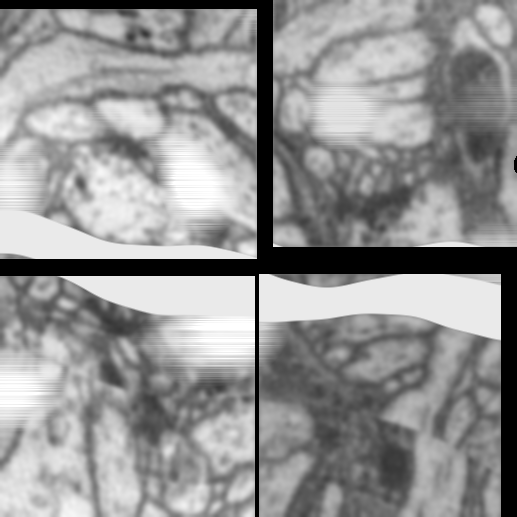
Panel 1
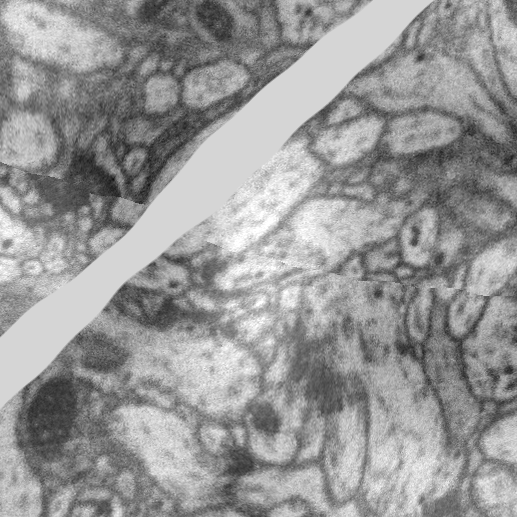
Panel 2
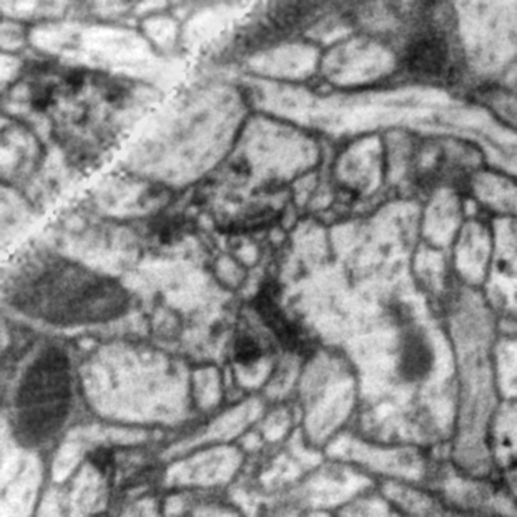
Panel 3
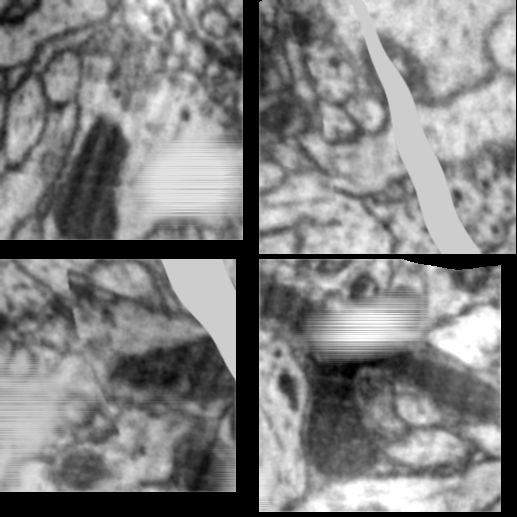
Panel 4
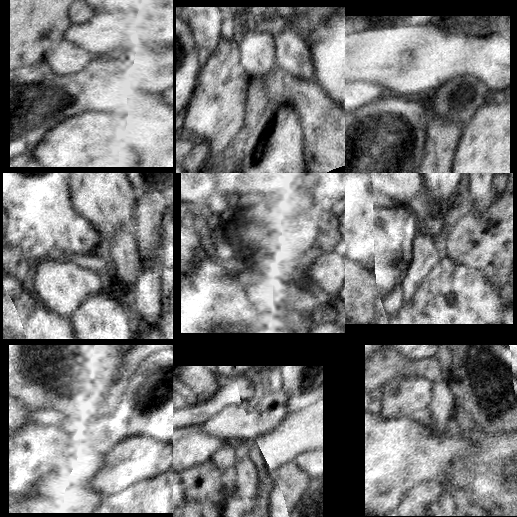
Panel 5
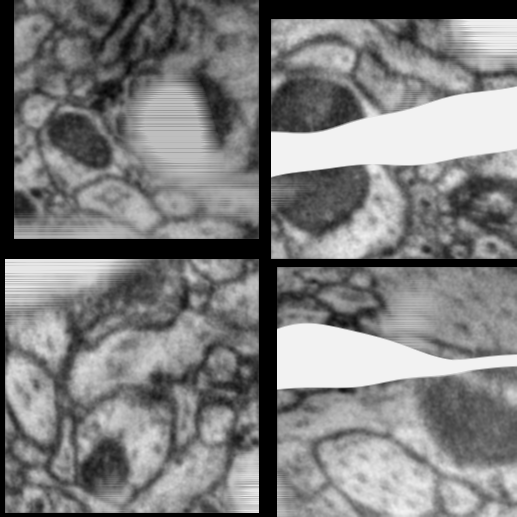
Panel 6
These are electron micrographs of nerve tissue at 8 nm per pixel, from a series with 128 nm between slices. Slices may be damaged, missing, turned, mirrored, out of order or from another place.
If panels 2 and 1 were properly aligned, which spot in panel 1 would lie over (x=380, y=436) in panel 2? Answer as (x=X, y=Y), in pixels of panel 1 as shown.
(x=83, y=491)

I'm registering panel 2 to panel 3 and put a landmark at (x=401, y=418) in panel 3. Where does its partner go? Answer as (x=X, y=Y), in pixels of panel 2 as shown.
(x=395, y=489)

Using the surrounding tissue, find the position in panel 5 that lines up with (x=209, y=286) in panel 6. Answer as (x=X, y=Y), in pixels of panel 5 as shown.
(x=423, y=417)

